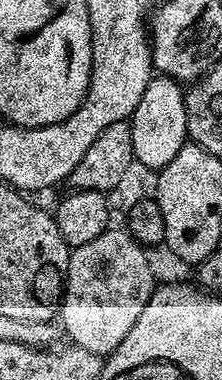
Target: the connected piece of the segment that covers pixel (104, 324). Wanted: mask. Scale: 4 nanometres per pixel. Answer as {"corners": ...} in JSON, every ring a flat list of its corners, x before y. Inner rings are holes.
{"corners":[[109,228,90,240,90,244,71,247,68,256,68,268,64,276,64,297,60,299,58,322,63,333,70,337,71,345,86,348,86,352,94,352,101,356,107,356,126,340,126,332,134,328,138,316,142,316,142,308,150,300,154,289,152,282,152,266,148,263,145,247,135,242,127,229]]}

